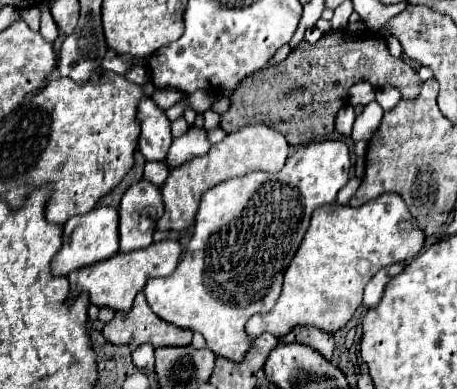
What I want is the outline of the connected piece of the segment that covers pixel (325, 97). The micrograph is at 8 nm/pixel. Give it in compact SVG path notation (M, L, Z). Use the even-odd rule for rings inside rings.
M336 30L324 34L316 44L300 42L300 46L292 50L284 62L258 70L252 76L244 78L240 82L240 88L230 98L230 110L222 114L222 128L226 132L238 132L240 128L250 124L266 124L280 130L290 146L306 144L316 136L334 132L334 118L338 110L346 105L350 86L360 82L360 78L370 82L374 88L394 86L406 100L418 96L422 88L418 72L408 62L404 62L402 58L394 58L388 52L382 34L368 32L368 36L364 36ZM292 82L302 84L306 92L302 96L282 98L282 88Z

